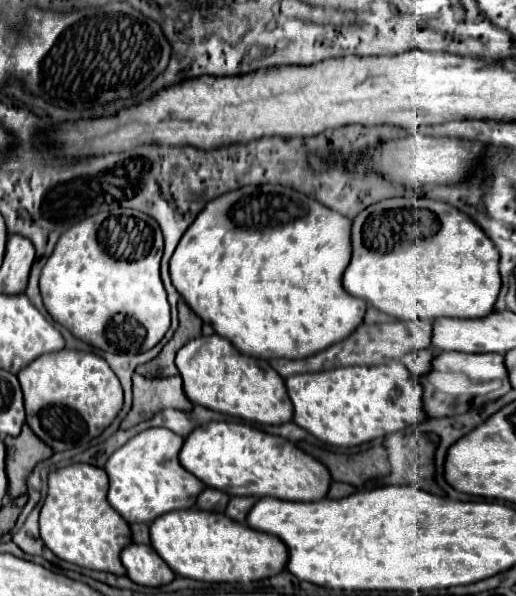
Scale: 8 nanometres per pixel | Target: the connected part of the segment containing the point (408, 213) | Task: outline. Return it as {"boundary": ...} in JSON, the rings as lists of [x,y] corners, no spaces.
{"boundary":[[[386,198],[364,208],[352,222],[352,260],[344,270],[344,290],[398,320],[434,320],[438,316],[478,318],[494,310],[500,292],[498,250],[492,240],[454,206],[424,198]]]}

